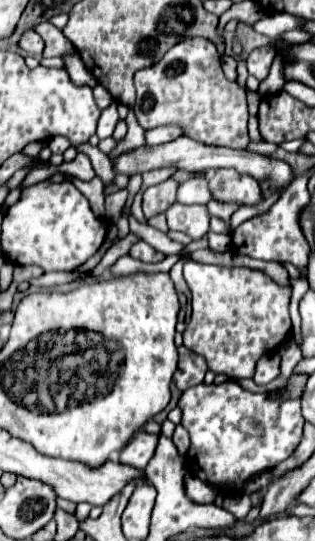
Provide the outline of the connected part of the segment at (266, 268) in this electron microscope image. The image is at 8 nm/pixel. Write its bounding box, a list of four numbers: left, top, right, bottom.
[262,262,290,286]

